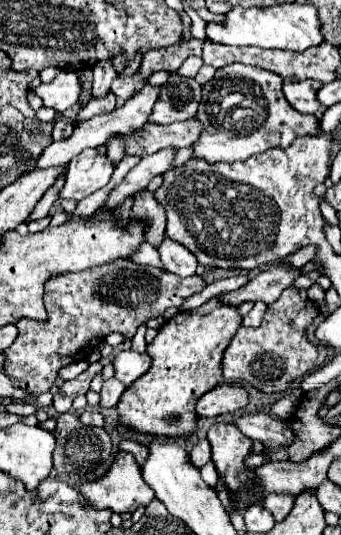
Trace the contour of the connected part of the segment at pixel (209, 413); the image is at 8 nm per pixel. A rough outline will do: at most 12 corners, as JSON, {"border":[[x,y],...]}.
{"border":[[216,385],[196,403],[200,417],[234,413],[248,403],[240,385]]}

